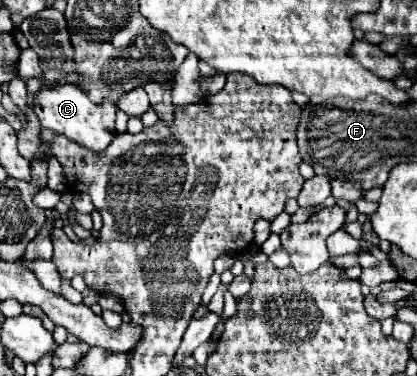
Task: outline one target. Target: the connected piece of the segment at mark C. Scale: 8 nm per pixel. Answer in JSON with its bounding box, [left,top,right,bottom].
[32,83,116,151]

